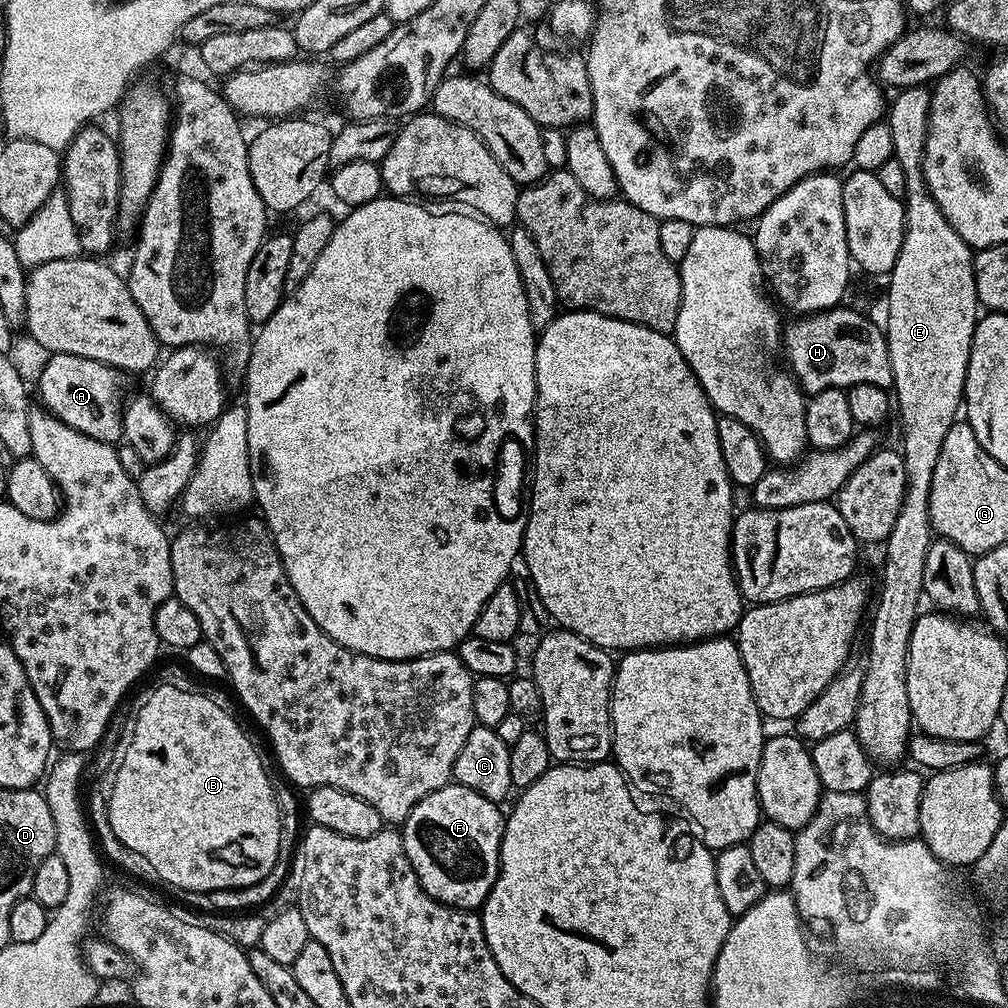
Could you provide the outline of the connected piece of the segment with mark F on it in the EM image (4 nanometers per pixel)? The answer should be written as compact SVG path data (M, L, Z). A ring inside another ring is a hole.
M453 782L426 794L426 798L410 810L402 825L406 858L410 858L410 866L414 866L418 882L430 898L461 910L476 910L483 905L500 872L500 843L504 840L506 819L500 808L497 801L482 798L482 794Z

